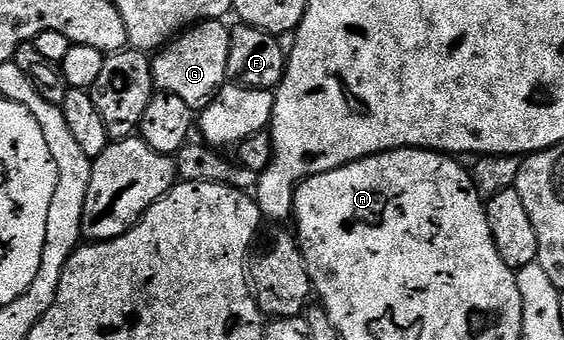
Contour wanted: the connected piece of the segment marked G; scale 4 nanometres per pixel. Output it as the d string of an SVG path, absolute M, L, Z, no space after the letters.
M203 20L201 24L196 24L192 28L187 28L185 32L174 37L165 48L161 49L151 59L152 78L154 87L158 92L176 94L176 98L190 107L191 112L198 114L203 108L209 106L213 99L220 94L220 90L228 81L228 50L230 49L230 28L222 20Z

